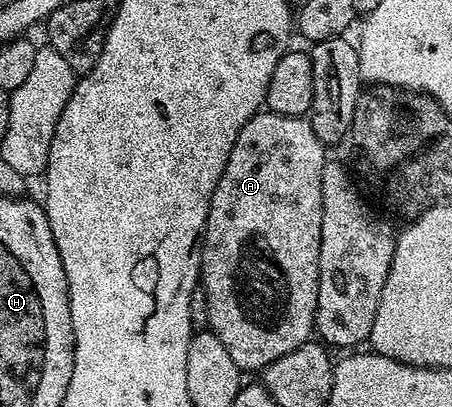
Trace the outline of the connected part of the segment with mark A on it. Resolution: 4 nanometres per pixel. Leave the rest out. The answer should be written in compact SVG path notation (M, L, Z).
M258 112L253 115L239 132L235 140L235 148L231 148L231 156L227 160L227 168L223 168L223 176L215 184L215 192L211 196L211 204L207 212L205 237L201 251L200 289L205 289L205 306L209 309L208 329L212 330L219 340L223 340L223 348L227 348L231 360L242 372L249 370L264 371L265 367L279 360L279 356L287 356L287 352L295 352L304 342L310 341L315 330L317 317L317 281L319 280L319 244L323 232L323 194L321 177L327 161L326 147L321 145L319 136L311 128L308 117L283 116L272 112Z

